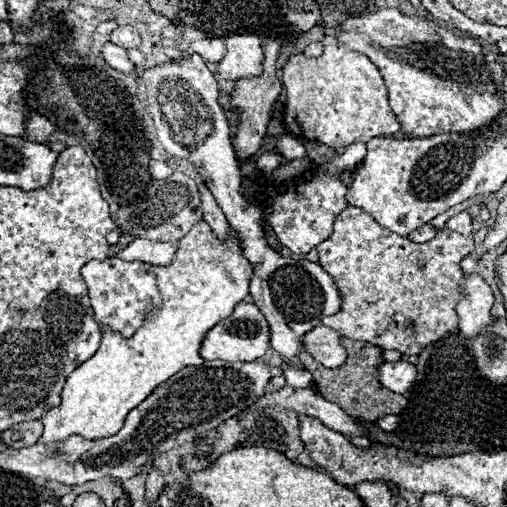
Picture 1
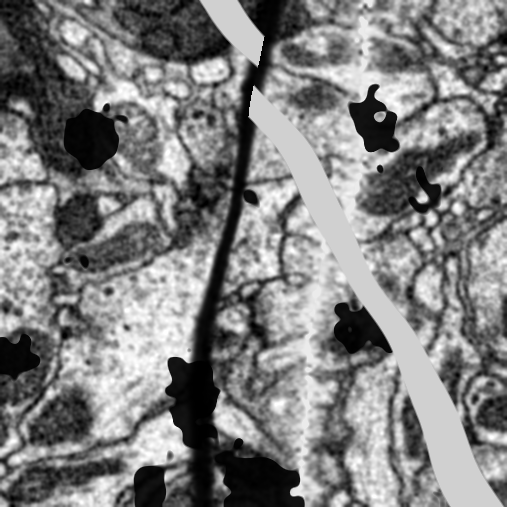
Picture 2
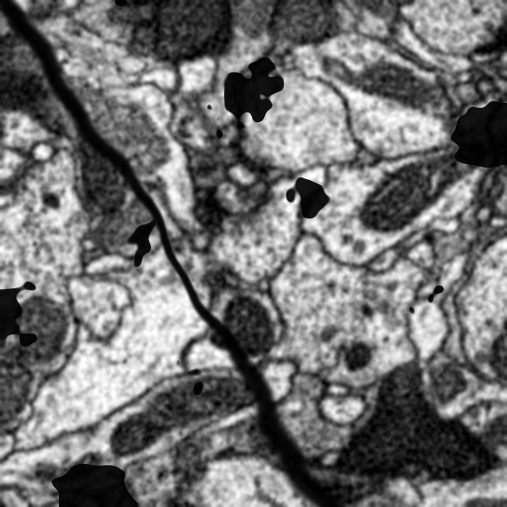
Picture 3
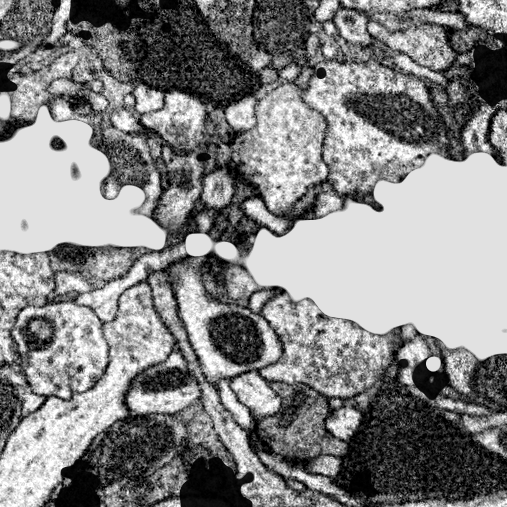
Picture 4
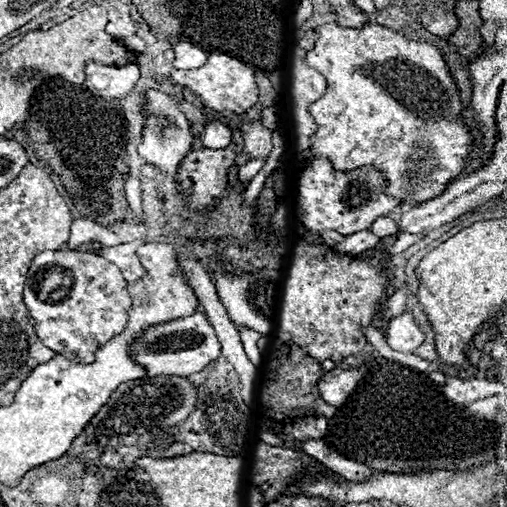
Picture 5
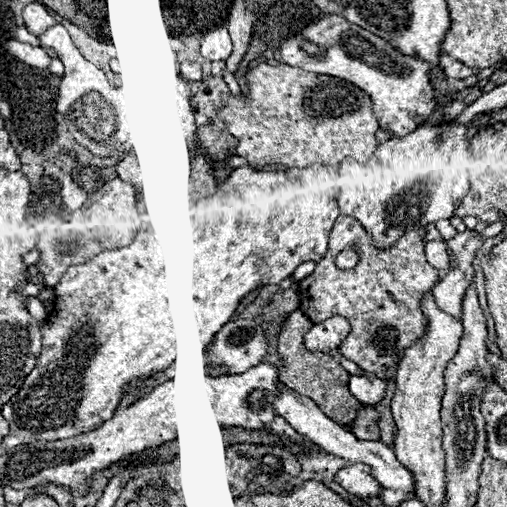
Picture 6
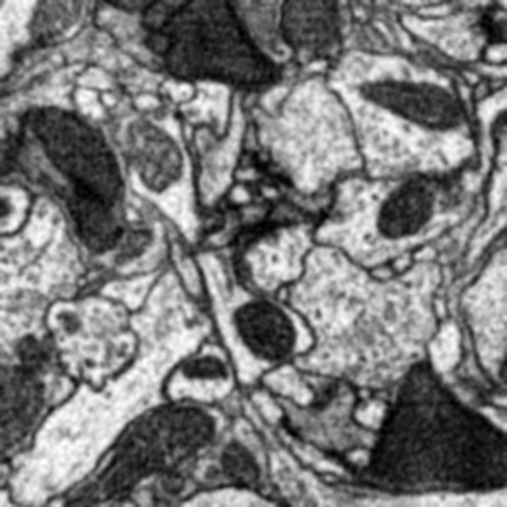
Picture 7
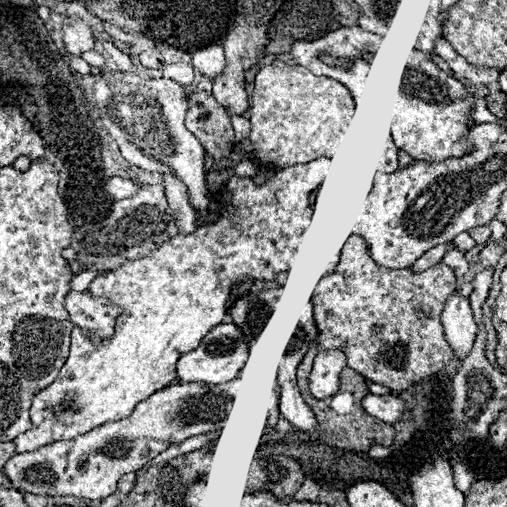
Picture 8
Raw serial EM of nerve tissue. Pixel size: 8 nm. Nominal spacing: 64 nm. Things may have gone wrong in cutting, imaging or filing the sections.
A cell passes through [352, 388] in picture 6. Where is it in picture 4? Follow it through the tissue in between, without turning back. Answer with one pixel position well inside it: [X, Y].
[343, 424]

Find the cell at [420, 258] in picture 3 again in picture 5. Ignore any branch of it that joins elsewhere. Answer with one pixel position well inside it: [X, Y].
[384, 228]

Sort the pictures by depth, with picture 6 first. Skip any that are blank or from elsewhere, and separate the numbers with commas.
6, 2, 8, 3, 1, 7, 4, 5

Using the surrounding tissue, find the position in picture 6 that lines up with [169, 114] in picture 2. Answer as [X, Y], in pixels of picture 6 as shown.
[184, 93]

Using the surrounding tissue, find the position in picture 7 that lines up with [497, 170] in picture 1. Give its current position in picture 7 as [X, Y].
[464, 205]

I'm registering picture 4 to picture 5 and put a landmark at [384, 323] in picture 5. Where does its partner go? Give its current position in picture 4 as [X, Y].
[392, 359]

